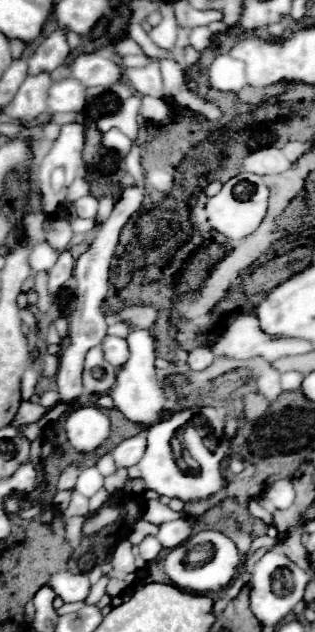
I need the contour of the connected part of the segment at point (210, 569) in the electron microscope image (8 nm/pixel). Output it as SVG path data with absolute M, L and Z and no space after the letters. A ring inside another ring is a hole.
M199 531L179 547L169 551L169 555L165 557L165 573L177 587L185 591L207 593L225 587L235 575L237 563L239 563L239 553L229 537L225 537L219 531Z

